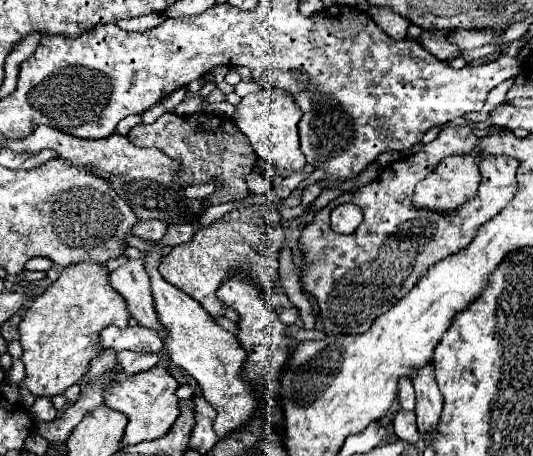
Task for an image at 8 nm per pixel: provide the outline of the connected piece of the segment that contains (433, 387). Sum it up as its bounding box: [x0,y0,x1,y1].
[412,362,442,436]

